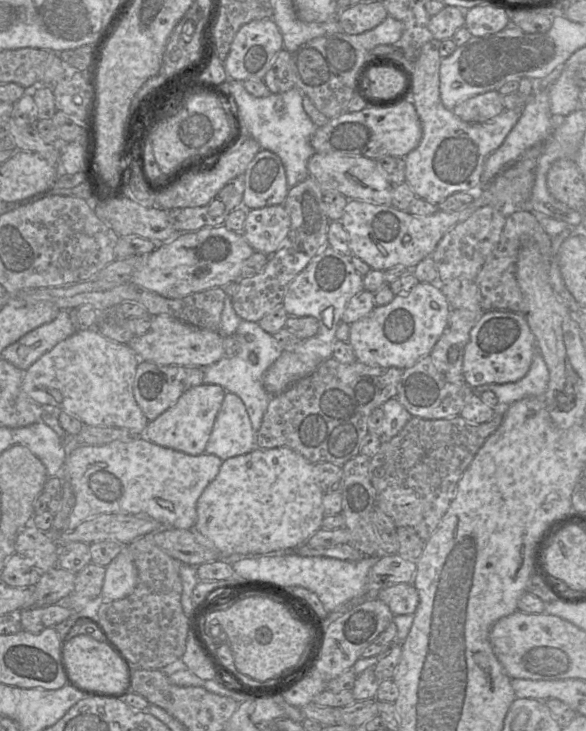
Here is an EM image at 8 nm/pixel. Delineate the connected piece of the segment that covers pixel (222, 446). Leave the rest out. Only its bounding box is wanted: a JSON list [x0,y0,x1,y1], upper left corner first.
[205,392,256,461]

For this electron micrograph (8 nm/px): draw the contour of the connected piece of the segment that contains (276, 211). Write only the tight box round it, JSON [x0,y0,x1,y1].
[243,204,291,256]

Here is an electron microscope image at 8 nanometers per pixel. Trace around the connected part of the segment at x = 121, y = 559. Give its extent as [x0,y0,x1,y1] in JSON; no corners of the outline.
[100,547,138,603]

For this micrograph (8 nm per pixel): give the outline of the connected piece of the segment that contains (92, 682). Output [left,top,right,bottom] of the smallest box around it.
[62,635,127,693]

